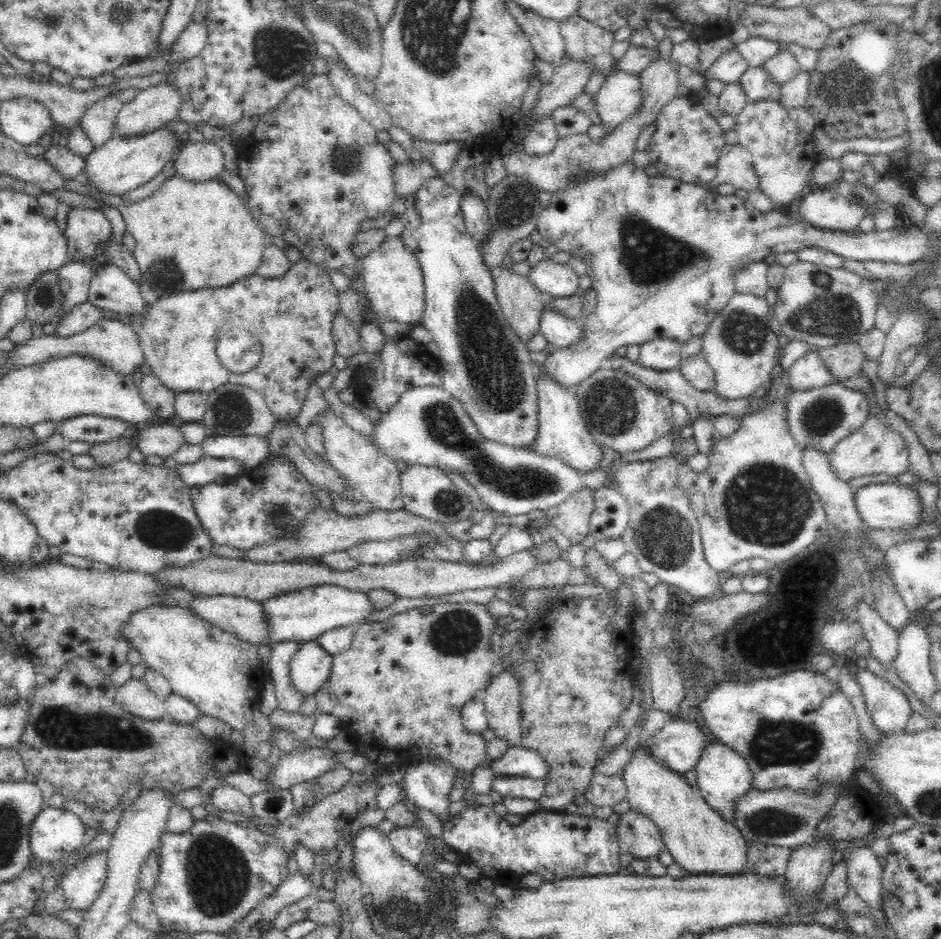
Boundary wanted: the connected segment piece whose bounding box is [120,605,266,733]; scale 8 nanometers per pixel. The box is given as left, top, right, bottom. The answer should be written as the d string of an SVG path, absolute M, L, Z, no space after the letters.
M150 606L146 610L134 612L128 622L120 628L120 633L130 643L131 649L136 649L143 665L165 676L174 694L190 700L198 707L201 715L214 717L224 721L232 730L240 733L252 720L252 707L259 702L259 694L266 679L258 655L259 646L239 640L236 636L217 628L198 617L187 606Z

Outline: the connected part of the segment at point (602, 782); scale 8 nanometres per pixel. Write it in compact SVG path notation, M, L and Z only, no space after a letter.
M594 772L586 789L587 802L595 806L616 806L627 798L622 775L602 775Z

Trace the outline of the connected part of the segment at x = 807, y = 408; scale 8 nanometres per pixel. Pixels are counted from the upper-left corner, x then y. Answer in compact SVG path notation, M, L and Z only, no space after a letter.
M838 381L826 384L826 386L820 388L812 388L812 390L792 390L785 398L785 421L789 433L796 441L796 446L801 449L807 446L828 454L838 444L838 441L846 438L846 436L862 426L864 420L870 415L868 402L866 393L846 388Z

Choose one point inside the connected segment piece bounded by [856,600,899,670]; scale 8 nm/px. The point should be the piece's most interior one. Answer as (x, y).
(883, 640)

